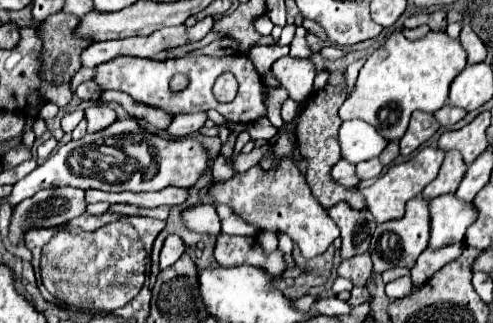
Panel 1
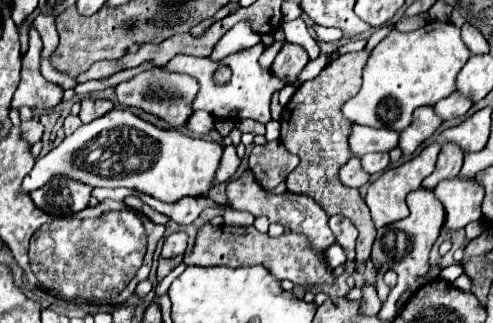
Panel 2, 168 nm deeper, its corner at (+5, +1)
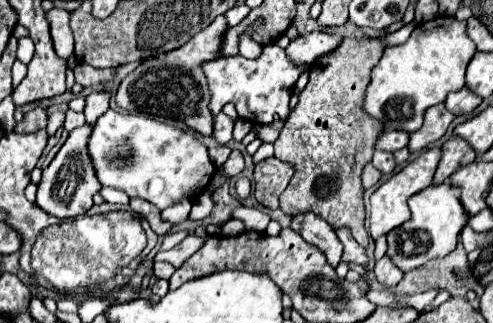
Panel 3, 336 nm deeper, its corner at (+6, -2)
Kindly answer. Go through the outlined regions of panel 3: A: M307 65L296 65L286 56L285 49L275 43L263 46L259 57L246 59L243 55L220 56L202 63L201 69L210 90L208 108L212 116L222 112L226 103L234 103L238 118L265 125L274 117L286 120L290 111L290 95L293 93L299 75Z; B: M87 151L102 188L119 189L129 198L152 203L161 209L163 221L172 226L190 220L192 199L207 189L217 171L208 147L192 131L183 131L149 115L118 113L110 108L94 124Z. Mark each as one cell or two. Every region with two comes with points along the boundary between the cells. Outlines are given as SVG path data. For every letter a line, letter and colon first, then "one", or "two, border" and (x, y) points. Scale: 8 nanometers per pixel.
A: one
B: two, border (191, 199), (186, 197), (175, 205), (167, 206), (161, 210)

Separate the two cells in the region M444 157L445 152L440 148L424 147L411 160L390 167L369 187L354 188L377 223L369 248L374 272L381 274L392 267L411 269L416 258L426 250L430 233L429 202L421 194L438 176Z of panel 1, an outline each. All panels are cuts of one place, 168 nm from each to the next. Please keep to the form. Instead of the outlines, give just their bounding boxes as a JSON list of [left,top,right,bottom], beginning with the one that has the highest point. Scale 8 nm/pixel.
[[354,147,445,224],[369,196,430,274]]

